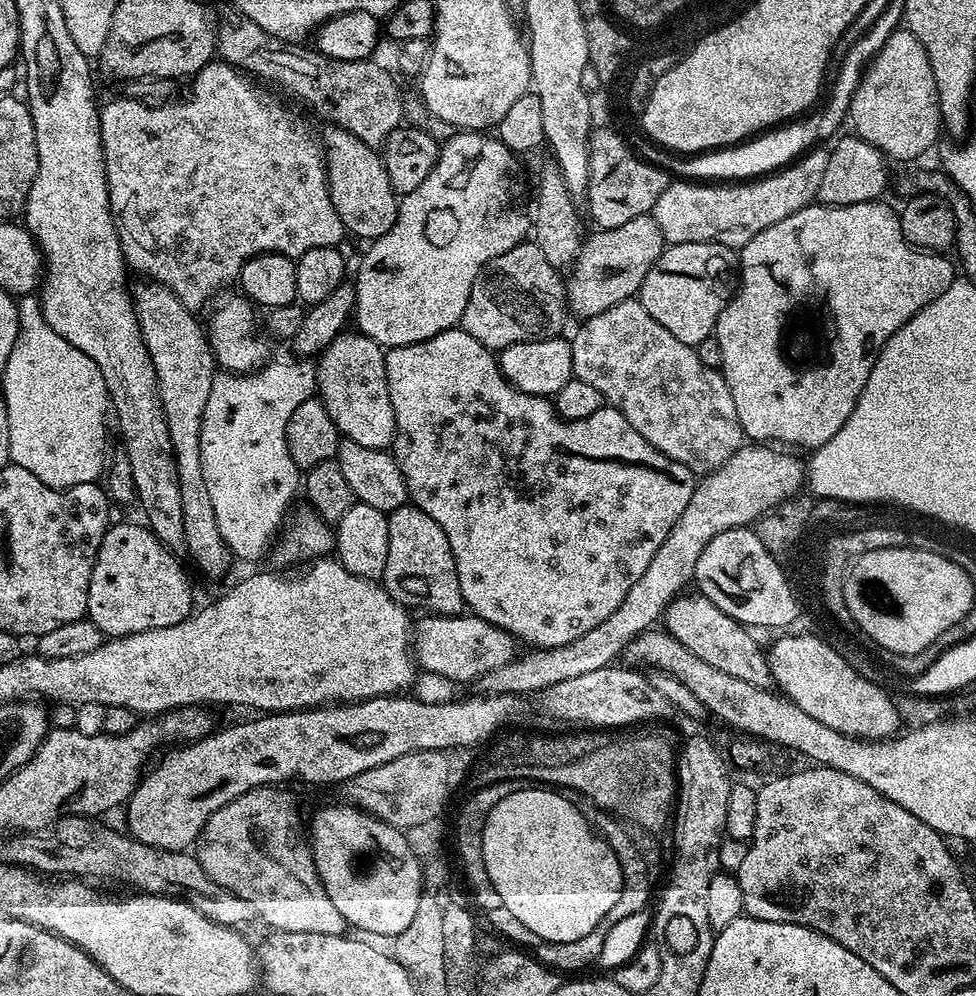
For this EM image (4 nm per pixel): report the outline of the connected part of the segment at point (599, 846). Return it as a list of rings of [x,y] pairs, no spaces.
[[[517,787],[506,794],[484,820],[482,858],[486,874],[490,874],[494,890],[498,890],[501,905],[534,931],[540,941],[576,942],[578,938],[586,938],[586,934],[610,914],[614,902],[618,902],[624,885],[622,866],[599,831],[588,823],[579,803],[571,804],[551,787],[532,787]]]

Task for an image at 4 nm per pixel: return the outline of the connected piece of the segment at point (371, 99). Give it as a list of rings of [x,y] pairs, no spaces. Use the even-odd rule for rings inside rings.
[[[224,2],[224,5],[221,6],[220,20],[218,16],[218,31],[216,33],[216,51],[218,53],[219,59],[223,61],[223,63],[230,64],[233,68],[240,69],[241,72],[247,74],[249,77],[255,78],[257,81],[265,80],[265,82],[260,81],[265,85],[277,84],[278,87],[285,88],[285,90],[288,91],[290,95],[297,96],[297,98],[300,99],[306,107],[313,108],[313,110],[316,111],[322,119],[329,120],[326,121],[329,125],[341,128],[344,131],[349,131],[350,134],[354,134],[360,138],[362,142],[368,143],[370,147],[379,149],[381,145],[383,145],[384,141],[387,140],[390,133],[392,133],[395,128],[401,127],[402,121],[404,119],[404,96],[402,95],[402,91],[400,92],[399,86],[396,85],[397,77],[395,75],[392,77],[390,74],[392,72],[389,71],[387,67],[376,65],[372,58],[359,60],[358,62],[342,62],[338,58],[324,56],[315,50],[309,50],[309,52],[307,52],[306,49],[300,47],[304,46],[297,46],[295,43],[289,42],[287,40],[279,40],[277,36],[271,36],[266,30],[262,30],[262,26],[258,26],[258,22],[254,22],[254,18],[246,18],[246,14],[242,14],[242,10],[238,10],[230,2]]]

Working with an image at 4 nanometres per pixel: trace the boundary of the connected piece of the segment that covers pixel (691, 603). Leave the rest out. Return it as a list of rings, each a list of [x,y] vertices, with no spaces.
[[[681,594],[672,601],[664,610],[662,617],[663,627],[690,654],[702,658],[709,666],[715,666],[723,670],[725,674],[740,676],[742,682],[750,682],[759,688],[772,688],[772,668],[768,665],[768,657],[765,649],[760,649],[760,644],[755,640],[753,633],[745,625],[740,624],[730,614],[718,610],[714,602],[710,602],[705,596],[699,594]]]

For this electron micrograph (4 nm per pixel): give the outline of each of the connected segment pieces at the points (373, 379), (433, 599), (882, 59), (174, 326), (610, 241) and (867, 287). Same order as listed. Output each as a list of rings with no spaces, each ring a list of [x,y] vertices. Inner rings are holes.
[[[345,330],[326,346],[318,357],[316,364],[316,386],[319,399],[323,400],[334,426],[346,440],[358,442],[358,446],[387,449],[396,437],[394,406],[390,406],[390,390],[386,382],[385,349],[364,336],[359,330]]]
[[[411,502],[404,504],[398,510],[387,513],[387,518],[390,538],[388,539],[388,545],[386,546],[386,570],[382,577],[382,583],[384,585],[384,589],[390,594],[390,598],[394,598],[409,610],[421,608],[421,613],[424,614],[435,614],[438,616],[461,615],[466,608],[464,599],[462,598],[462,586],[458,582],[458,570],[456,569],[456,563],[454,562],[454,550],[450,550],[450,542],[446,542],[446,534],[442,534],[442,526],[438,526],[438,522],[434,522],[434,518],[430,518],[430,514],[426,514],[422,509],[416,507],[416,505]]]
[[[897,30],[890,34],[890,38],[886,38],[886,46],[878,50],[878,54],[868,63],[867,70],[860,78],[860,84],[852,96],[852,105],[848,107],[847,119],[852,120],[851,131],[855,135],[870,142],[870,146],[874,146],[893,161],[916,160],[935,146],[936,139],[942,136],[938,86],[934,82],[934,70],[930,70],[930,58],[922,42],[918,42],[912,32]]]
[[[140,283],[144,284],[131,289],[132,305],[136,308],[138,326],[142,330],[142,342],[146,342],[146,350],[154,362],[158,394],[170,430],[172,457],[178,470],[178,490],[182,490],[183,547],[188,548],[202,575],[220,580],[231,570],[234,557],[218,530],[218,518],[210,502],[210,490],[206,490],[200,454],[201,417],[204,416],[206,398],[210,396],[218,365],[212,359],[212,345],[208,342],[205,325],[192,317],[195,316],[193,309],[182,306],[176,295],[161,284]]]
[[[651,214],[630,218],[626,226],[602,228],[593,233],[589,240],[587,237],[581,243],[580,253],[564,280],[564,297],[573,317],[602,314],[602,310],[610,310],[610,306],[618,302],[633,299],[639,293],[646,274],[650,274],[650,266],[658,262],[666,247],[662,230],[658,230]]]
[[[871,200],[850,206],[834,206],[813,202],[802,210],[790,214],[790,218],[774,222],[774,226],[762,230],[762,234],[754,234],[754,238],[750,238],[750,242],[746,242],[744,247],[739,249],[738,287],[732,301],[722,310],[714,335],[718,346],[722,346],[724,381],[726,386],[730,386],[730,394],[734,397],[734,410],[738,410],[738,422],[749,441],[775,442],[780,446],[791,446],[793,449],[808,448],[807,450],[818,449],[826,442],[830,442],[830,438],[834,438],[834,434],[838,434],[838,430],[846,426],[846,418],[850,418],[862,394],[862,386],[866,386],[866,378],[870,378],[870,370],[878,354],[884,349],[885,342],[902,325],[910,322],[910,318],[914,318],[914,314],[918,314],[922,306],[938,298],[938,294],[942,294],[942,290],[949,288],[953,280],[957,279],[957,269],[953,261],[951,264],[947,260],[947,255],[925,252],[909,244],[902,234],[897,209],[895,207],[892,209],[890,205],[884,203],[880,200]],[[788,336],[792,336],[792,345],[784,344]]]

